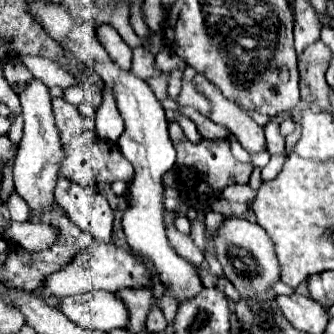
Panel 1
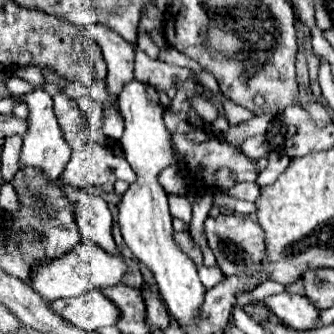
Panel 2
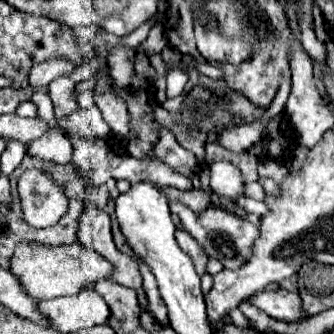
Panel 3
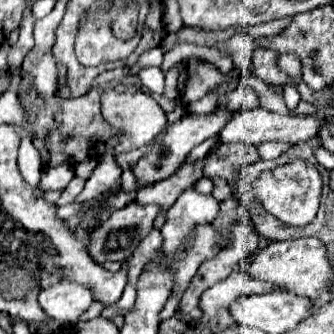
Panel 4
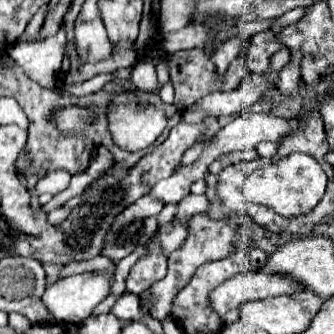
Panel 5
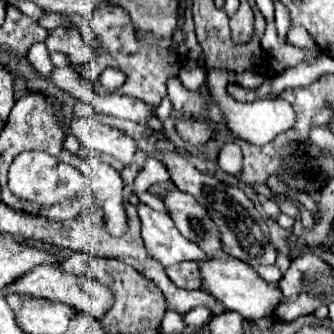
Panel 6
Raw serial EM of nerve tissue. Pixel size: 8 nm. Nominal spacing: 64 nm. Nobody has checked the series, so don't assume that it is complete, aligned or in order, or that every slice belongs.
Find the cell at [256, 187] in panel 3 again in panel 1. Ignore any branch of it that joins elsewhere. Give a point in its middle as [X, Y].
[243, 194]

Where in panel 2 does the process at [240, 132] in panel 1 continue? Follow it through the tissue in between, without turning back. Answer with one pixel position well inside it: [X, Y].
[259, 147]

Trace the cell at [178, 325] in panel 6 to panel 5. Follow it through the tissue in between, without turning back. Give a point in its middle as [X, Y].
[169, 327]

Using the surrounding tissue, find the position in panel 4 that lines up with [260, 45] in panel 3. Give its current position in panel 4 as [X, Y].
[73, 45]

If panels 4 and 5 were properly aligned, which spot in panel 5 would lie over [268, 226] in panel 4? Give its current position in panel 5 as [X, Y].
[268, 226]

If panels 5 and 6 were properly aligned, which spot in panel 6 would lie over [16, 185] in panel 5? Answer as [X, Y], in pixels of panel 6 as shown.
[317, 185]

